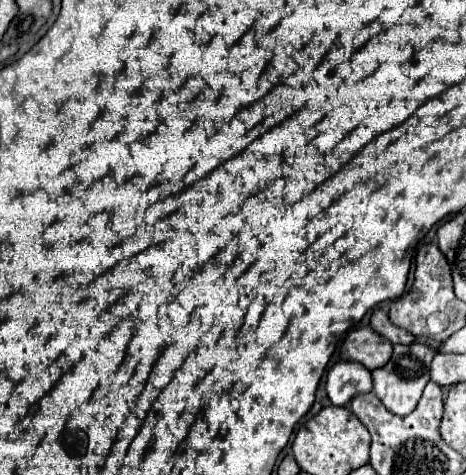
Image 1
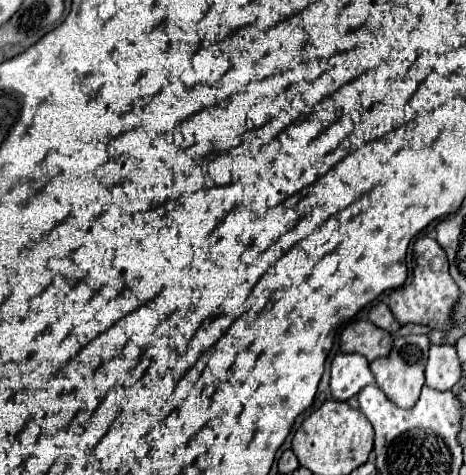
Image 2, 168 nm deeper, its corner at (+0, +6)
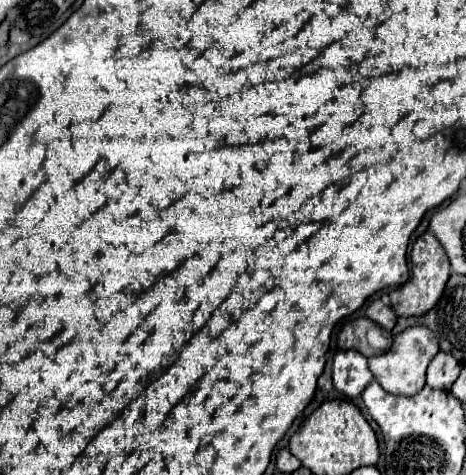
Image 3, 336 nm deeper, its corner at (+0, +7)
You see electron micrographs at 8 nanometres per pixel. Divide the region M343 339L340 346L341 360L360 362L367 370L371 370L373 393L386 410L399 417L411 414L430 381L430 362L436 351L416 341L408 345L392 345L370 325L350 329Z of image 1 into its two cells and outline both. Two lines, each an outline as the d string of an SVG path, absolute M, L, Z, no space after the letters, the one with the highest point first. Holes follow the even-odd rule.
M369 326L350 329L340 346L341 360L360 362L367 370L377 370L388 363L393 354L390 341Z
M414 341L408 345L393 345L393 354L382 368L371 371L373 393L384 404L388 412L402 417L416 408L426 384L430 381L430 362L436 354L429 346Z

